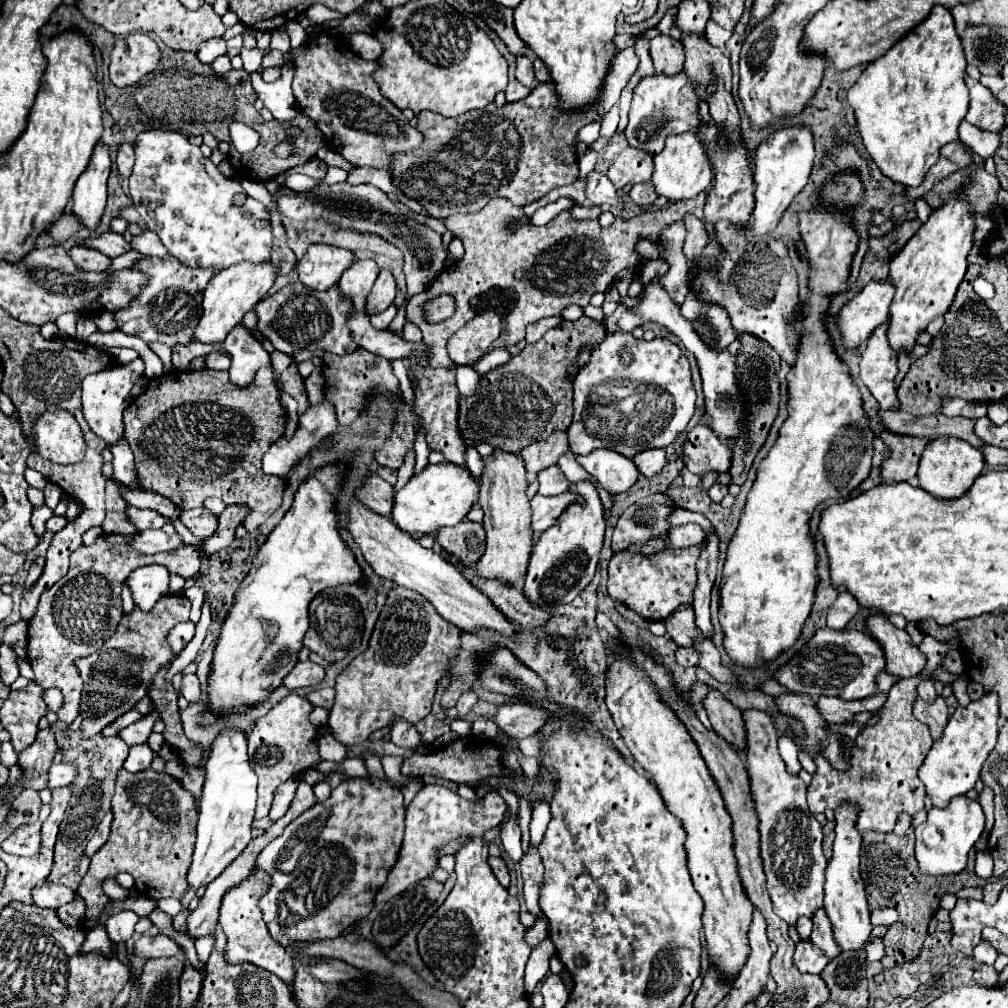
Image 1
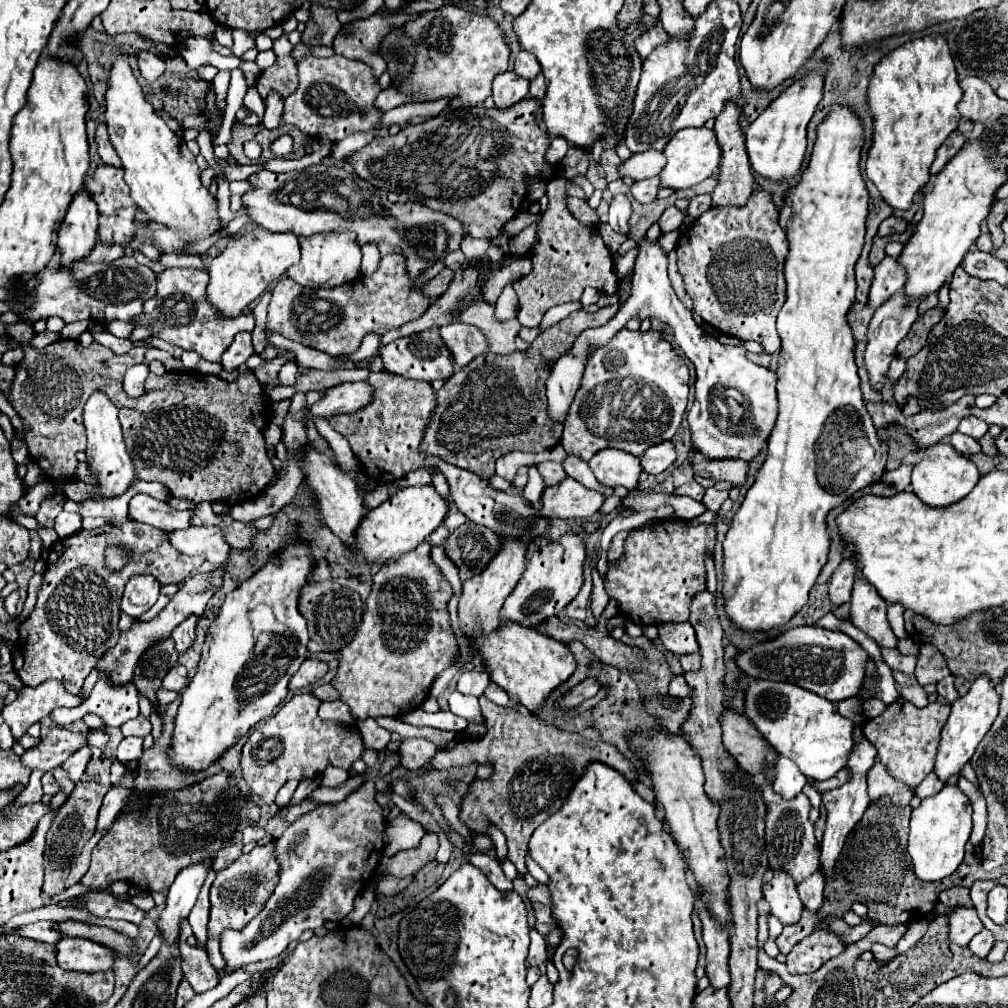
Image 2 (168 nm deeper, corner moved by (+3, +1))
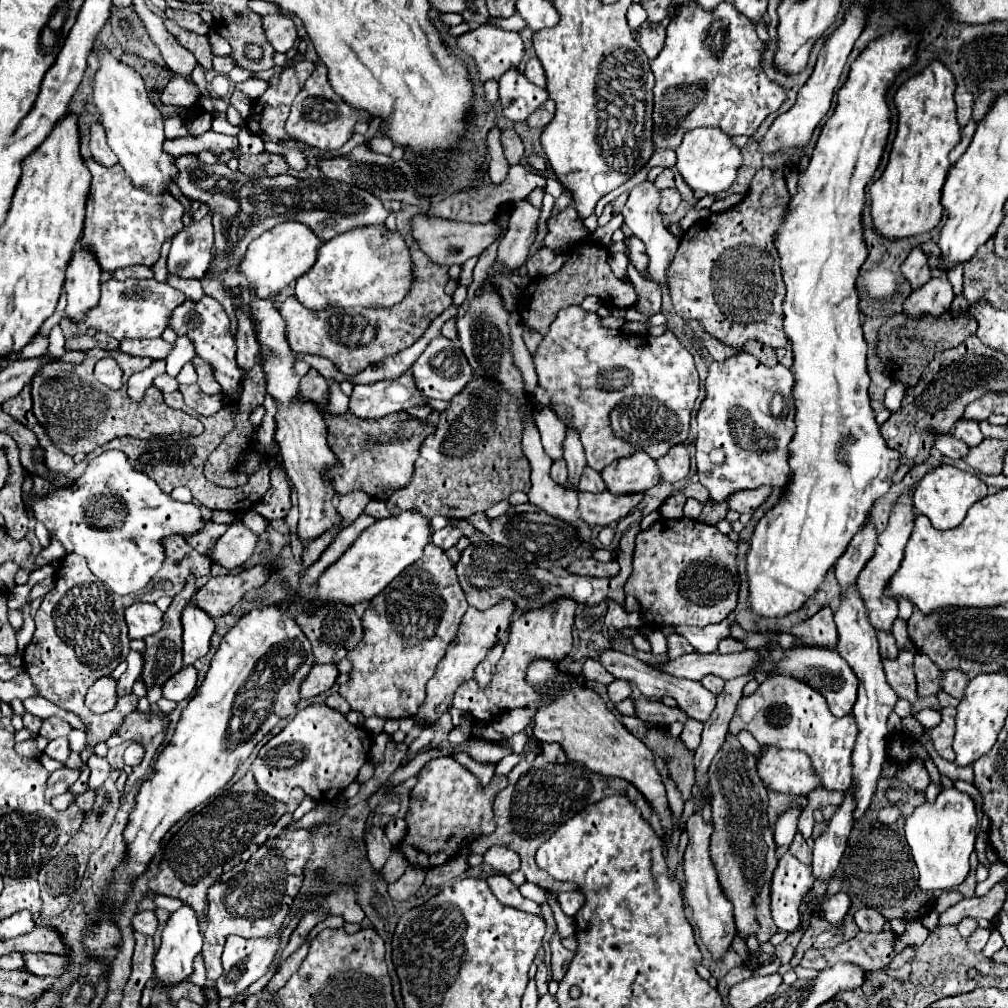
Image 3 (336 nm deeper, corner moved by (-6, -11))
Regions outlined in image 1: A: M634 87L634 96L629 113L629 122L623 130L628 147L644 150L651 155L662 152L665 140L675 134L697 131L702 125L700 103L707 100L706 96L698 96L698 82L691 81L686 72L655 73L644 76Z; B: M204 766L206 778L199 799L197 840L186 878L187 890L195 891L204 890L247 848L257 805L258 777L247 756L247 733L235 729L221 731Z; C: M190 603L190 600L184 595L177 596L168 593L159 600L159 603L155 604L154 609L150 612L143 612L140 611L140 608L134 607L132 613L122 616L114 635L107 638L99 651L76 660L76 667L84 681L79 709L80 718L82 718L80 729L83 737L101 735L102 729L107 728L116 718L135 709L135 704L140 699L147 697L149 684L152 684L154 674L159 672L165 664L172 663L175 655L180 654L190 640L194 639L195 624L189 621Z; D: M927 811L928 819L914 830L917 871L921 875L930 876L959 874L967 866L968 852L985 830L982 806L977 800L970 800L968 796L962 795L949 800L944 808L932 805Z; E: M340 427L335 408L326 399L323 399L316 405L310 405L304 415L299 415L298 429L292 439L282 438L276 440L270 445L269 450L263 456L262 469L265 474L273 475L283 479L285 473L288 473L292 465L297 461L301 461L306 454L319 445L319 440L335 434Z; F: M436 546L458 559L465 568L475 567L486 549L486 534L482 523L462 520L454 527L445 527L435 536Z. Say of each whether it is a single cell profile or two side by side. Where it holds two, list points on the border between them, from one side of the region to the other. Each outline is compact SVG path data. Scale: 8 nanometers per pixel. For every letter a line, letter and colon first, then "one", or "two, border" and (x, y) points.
A: one
B: one
C: two, border (188, 621), (179, 622), (167, 634), (166, 641), (168, 647), (175, 654)
D: one
E: one
F: one

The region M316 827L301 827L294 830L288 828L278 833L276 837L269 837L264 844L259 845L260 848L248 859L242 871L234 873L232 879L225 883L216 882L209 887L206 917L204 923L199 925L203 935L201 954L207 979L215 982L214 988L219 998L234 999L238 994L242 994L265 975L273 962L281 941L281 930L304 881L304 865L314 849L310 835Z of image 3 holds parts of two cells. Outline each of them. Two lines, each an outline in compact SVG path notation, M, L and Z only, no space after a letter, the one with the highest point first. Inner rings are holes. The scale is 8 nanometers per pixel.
M301 827L294 830L288 828L278 833L276 837L269 837L264 844L259 845L260 848L248 859L242 871L234 873L232 879L228 879L225 883L216 882L216 884L209 887L206 917L204 917L204 923L199 925L203 935L201 954L208 980L215 982L220 977L222 972L221 955L223 955L225 941L228 936L267 938L283 929L290 908L294 903L295 897L299 895L302 881L304 881L304 865L310 859L314 849L310 835L312 835L312 831L316 827Z
M281 931L271 934L267 938L245 938L240 936L228 936L225 941L223 955L221 955L222 972L216 979L214 988L218 992L219 998L235 998L242 994L245 989L251 987L269 969L269 965L274 960L281 941Z

